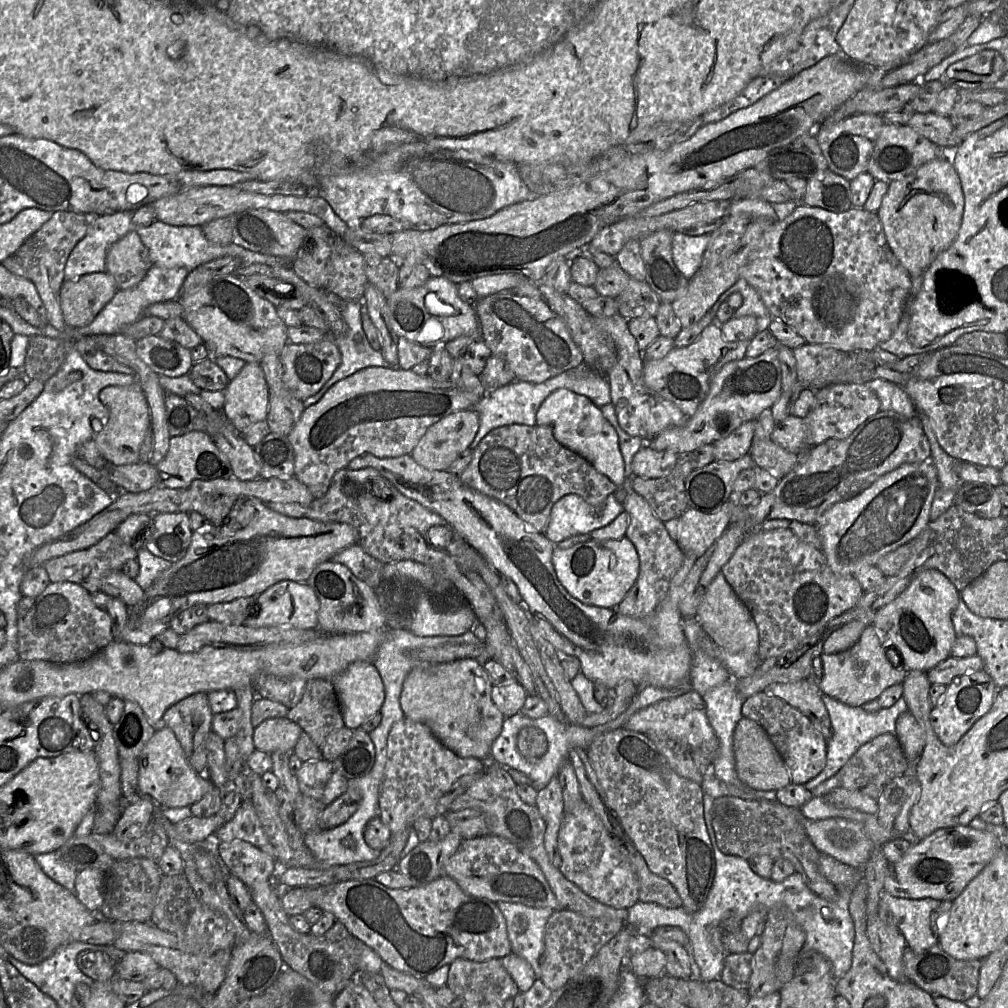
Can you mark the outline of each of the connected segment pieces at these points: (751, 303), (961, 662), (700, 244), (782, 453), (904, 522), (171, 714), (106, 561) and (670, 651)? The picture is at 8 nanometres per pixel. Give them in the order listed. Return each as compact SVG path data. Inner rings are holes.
M738 278L738 280L719 297L716 303L710 308L710 312L716 314L720 304L735 292L742 295L743 303L738 309L734 310L733 318L754 316L763 322L767 322L769 318L768 309L755 288L743 278Z
M977 655L963 658L949 656L927 672L931 684L949 685L954 678L983 669L983 660Z
M674 233L672 239L673 262L687 280L691 280L700 270L709 239L709 234L691 236Z
M771 438L752 443L749 453L755 467L768 470L779 478L794 469L800 456L785 450Z
M931 461L906 463L879 477L857 496L827 509L815 526L821 540L820 550L825 555L829 567L835 573L855 577L863 567L876 566L885 554L912 541L930 522L930 510L938 486L938 472Z
M204 692L182 699L163 715L162 725L174 732L188 763L198 774L206 775L205 740L212 731L213 717L208 694Z
M115 532L103 537L95 545L65 554L47 561L43 567L50 583L72 582L80 585L90 594L100 591L102 580L112 572L122 570L128 560L137 559L138 550L126 544Z
M364 453L349 462L347 468L351 470L358 470L362 468L372 467L375 468L383 477L389 480L404 496L415 500L428 510L437 513L444 518L463 538L500 574L506 576L514 581L521 596L521 602L526 608L528 614L533 619L535 624L542 630L544 637L548 640L552 646L560 653L576 657L580 662L580 672L592 681L601 682L608 688L615 686L623 680L631 680L638 684L640 688L642 686L657 686L661 688L677 688L685 684L690 680L690 669L692 664L692 650L687 642L684 634L684 620L678 608L678 602L681 594L682 584L688 575L689 571L693 567L695 560L697 559L692 554L685 554L682 565L673 575L670 581L669 589L666 596L660 602L656 610L649 616L643 618L634 618L626 615L619 614L615 608L603 608L593 605L588 605L580 600L574 598L560 583L558 580L554 566L552 563L552 554L554 544L547 539L544 534L537 532L532 527L528 526L526 522L520 519L507 505L499 500L482 494L468 486L464 485L459 479L459 475L449 472L448 470L430 470L417 463L410 454L400 455L397 457L384 457L379 458L369 453Z

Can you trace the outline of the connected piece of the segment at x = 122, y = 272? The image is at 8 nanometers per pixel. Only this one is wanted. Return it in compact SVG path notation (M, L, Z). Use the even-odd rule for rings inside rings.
M136 231L114 242L106 255L106 271L114 278L117 290L136 286L152 266L148 250Z

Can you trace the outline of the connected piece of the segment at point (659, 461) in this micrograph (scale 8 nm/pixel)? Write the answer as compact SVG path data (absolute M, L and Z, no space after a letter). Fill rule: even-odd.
M645 444L633 457L632 475L641 478L662 477L671 471L679 458L671 450L657 451Z

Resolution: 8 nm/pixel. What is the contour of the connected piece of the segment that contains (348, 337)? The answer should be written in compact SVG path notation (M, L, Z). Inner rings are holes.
M362 300L345 301L340 308L346 323L345 333L335 339L341 352L341 363L316 394L302 401L305 408L319 401L335 383L363 368L390 366L381 351L374 350L367 340L362 326Z

